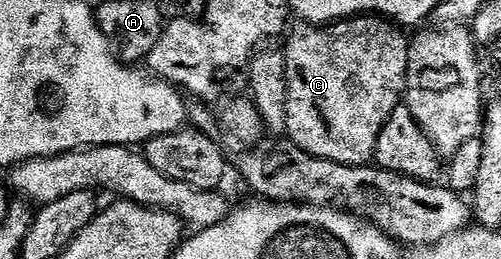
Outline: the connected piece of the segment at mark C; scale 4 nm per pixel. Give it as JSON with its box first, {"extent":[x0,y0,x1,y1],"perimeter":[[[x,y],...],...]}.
{"extent":[283,16,410,166],"perimeter":[[[354,16],[348,20],[342,20],[332,24],[298,24],[292,27],[288,35],[289,43],[283,46],[285,55],[285,79],[289,95],[287,96],[287,137],[290,142],[303,148],[312,158],[331,160],[335,164],[344,166],[368,166],[374,161],[377,152],[379,134],[383,132],[383,126],[395,112],[397,106],[402,105],[407,84],[407,64],[409,63],[410,35],[396,21],[384,16]]]}

